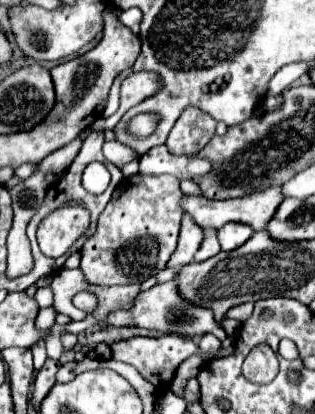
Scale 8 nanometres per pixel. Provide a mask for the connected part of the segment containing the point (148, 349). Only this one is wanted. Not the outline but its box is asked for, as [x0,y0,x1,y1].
[111,334,234,392]

